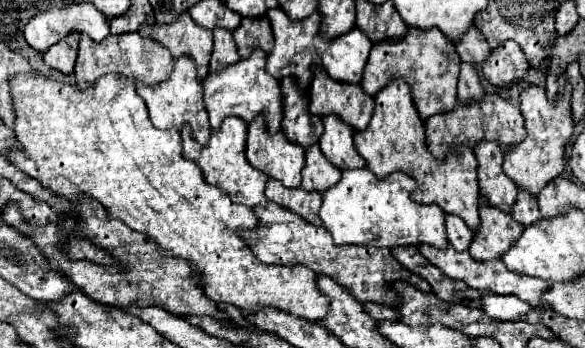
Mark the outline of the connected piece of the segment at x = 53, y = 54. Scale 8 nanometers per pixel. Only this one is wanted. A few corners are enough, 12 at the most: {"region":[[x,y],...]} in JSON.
{"region":[[69,35],[43,55],[61,73],[73,73],[79,35]]}

